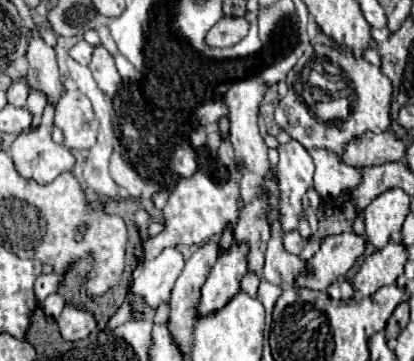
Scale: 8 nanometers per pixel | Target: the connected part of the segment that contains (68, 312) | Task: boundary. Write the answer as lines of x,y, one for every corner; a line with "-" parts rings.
65,305
61,317
57,317
57,325
61,329
61,337
67,341
85,339
89,333
93,333
93,329
97,329
95,317
75,305

